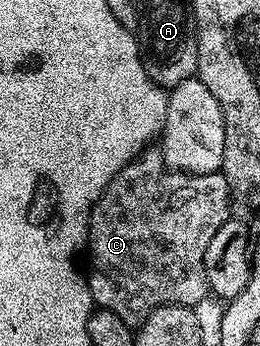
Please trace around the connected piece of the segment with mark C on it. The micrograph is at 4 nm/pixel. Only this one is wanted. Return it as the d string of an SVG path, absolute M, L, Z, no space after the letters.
M147 148L128 165L110 183L108 188L98 197L98 202L90 213L90 233L88 235L88 254L90 250L90 271L85 271L86 286L90 290L90 297L95 307L116 312L120 320L124 320L131 328L141 326L142 321L158 306L193 306L208 297L206 284L206 253L208 244L212 244L212 236L220 232L222 225L231 218L230 202L232 195L226 175L221 172L213 174L192 174L185 170L172 170L162 161L161 153Z

